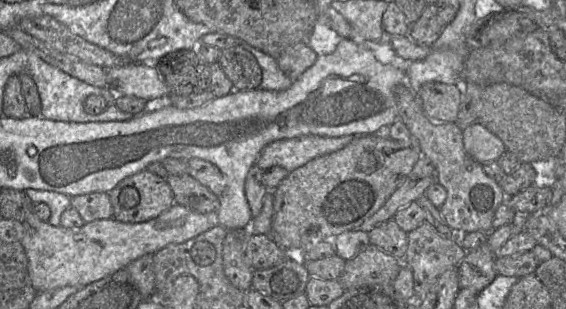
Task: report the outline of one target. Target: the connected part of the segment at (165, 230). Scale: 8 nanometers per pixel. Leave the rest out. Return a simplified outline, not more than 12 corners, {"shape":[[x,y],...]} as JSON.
{"shape":[[173,204],[140,223],[65,228],[31,211],[34,289],[84,287],[219,225]]}

